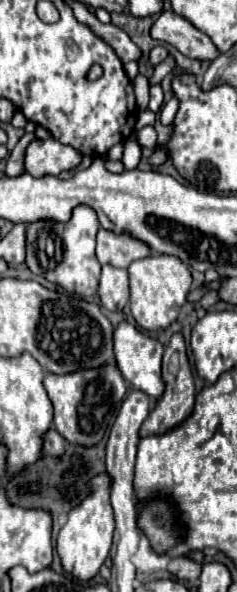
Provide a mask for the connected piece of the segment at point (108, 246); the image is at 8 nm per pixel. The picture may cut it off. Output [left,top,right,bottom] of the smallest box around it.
[97,228,151,268]

